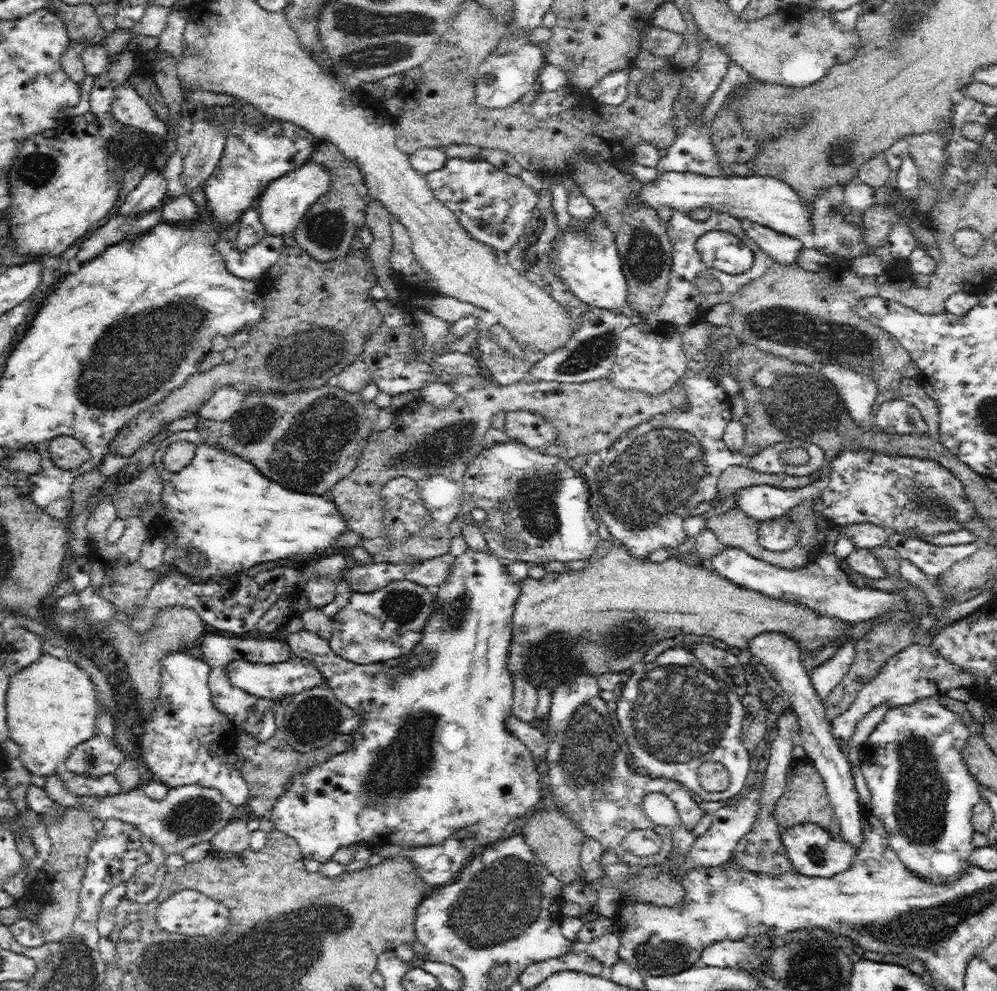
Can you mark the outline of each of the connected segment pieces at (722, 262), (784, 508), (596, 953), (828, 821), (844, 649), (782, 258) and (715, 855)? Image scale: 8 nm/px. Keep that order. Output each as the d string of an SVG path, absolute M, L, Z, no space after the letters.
M728 231L707 232L695 245L702 262L717 272L742 274L755 259L753 246Z
M825 477L795 490L776 488L768 484L750 486L739 491L732 502L736 502L744 514L767 522L769 519L776 519L776 516L782 516L802 501L821 498L829 482L830 478Z
M617 931L604 934L590 943L584 943L576 940L571 942L570 952L575 954L592 955L604 966L606 971L614 966L619 958L620 938Z
M808 763L794 764L786 772L786 788L782 792L782 796L778 798L774 817L776 817L782 831L794 826L794 824L814 823L825 828L834 838L841 834L834 807L827 795L824 779L818 774L817 768Z
M843 643L831 659L811 670L809 675L820 701L825 702L833 688L844 678L854 662L855 654L855 643Z
M738 219L744 231L751 238L753 246L760 247L769 257L780 264L795 264L803 245L796 237L791 237L762 224L746 219Z
M758 772L756 777L757 779L750 792L748 792L739 803L720 807L712 814L710 828L703 836L695 838L694 844L685 854L683 867L681 868L681 876L684 876L684 874L690 872L690 870L694 870L694 868L720 866L720 864L728 862L733 856L733 850L736 848L739 840L752 830L761 807L761 788L765 777L764 772Z

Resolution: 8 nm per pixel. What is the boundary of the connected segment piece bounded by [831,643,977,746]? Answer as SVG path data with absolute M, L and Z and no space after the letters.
M914 643L907 646L898 654L892 655L887 663L879 670L879 673L860 690L857 700L850 704L848 710L838 718L831 721L834 738L838 744L844 746L850 742L852 732L856 730L856 724L867 712L882 703L888 703L895 707L918 702L926 698L937 698L940 693L948 692L954 688L966 687L977 683L975 676L964 672L954 662L937 654L930 646L922 643Z

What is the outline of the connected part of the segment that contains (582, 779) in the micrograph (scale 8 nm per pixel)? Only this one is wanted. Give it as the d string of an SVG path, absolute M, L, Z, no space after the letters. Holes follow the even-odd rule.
M576 674L554 689L551 693L550 712L542 725L549 740L546 756L548 770L544 781L551 788L552 807L557 810L561 808L560 811L571 818L588 837L600 842L604 852L607 850L608 853L617 854L630 867L662 865L667 862L672 850L671 830L653 824L646 816L642 805L644 796L649 792L664 793L672 800L680 822L689 831L700 822L703 810L692 799L684 784L664 777L636 775L630 769L633 756L616 714L618 694L604 702L594 674ZM650 827L662 837L658 854L636 856L624 850L621 843L631 830Z

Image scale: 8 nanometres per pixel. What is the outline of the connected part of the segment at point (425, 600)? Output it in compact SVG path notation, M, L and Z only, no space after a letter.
M405 578L376 592L353 591L348 604L333 616L333 631L328 642L338 656L356 664L398 661L410 656L413 648L420 644L422 628L432 612L432 589Z

